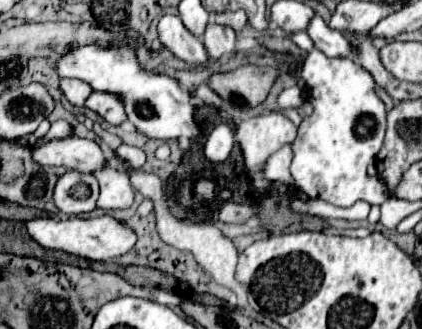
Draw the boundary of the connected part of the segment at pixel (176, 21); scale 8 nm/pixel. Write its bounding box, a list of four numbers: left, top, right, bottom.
[159,16,209,66]

